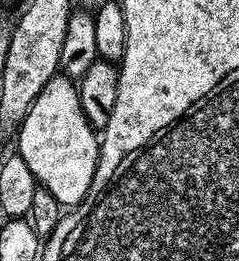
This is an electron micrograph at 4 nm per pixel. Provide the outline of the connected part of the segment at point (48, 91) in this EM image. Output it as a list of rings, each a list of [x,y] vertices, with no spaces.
[[[58,74],[47,82],[23,118],[21,127],[16,130],[16,140],[16,151],[23,162],[27,162],[31,174],[35,174],[38,185],[51,190],[51,198],[63,206],[80,204],[87,190],[91,190],[91,178],[95,178],[99,136],[87,114],[83,114],[74,81]]]

